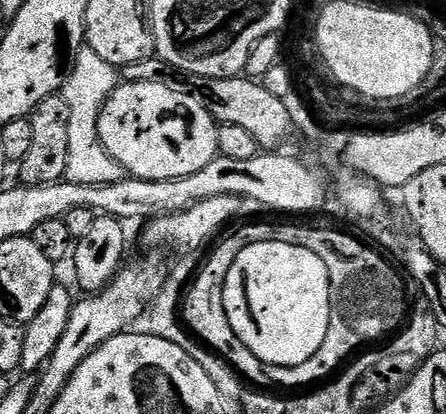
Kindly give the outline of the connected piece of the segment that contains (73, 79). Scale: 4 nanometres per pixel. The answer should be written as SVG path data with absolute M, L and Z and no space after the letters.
M81 47L75 53L76 65L71 65L67 73L62 95L66 106L70 106L69 127L70 151L67 155L67 174L65 179L69 183L86 185L108 185L125 179L124 167L120 165L102 146L97 130L97 119L102 106L107 102L108 96L121 83L121 73L106 58L94 54L90 47Z

